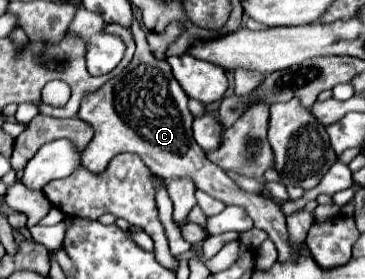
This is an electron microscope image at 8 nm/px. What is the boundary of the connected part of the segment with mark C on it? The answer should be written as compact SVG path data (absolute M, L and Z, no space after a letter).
M133 18L131 32L137 44L131 64L121 74L103 84L99 90L87 92L81 100L77 116L91 124L95 130L95 136L89 142L93 144L93 148L83 150L81 164L91 172L101 172L113 156L121 152L131 152L137 154L153 174L159 174L165 180L189 176L195 180L199 190L221 200L225 206L243 206L255 226L265 230L275 242L279 250L279 260L287 260L291 256L291 248L285 228L285 214L281 212L281 208L269 198L263 198L255 192L245 192L219 166L207 160L205 152L193 140L193 116L187 108L187 94L181 90L181 86L177 86L169 64L153 58L145 40L145 32L137 18Z

